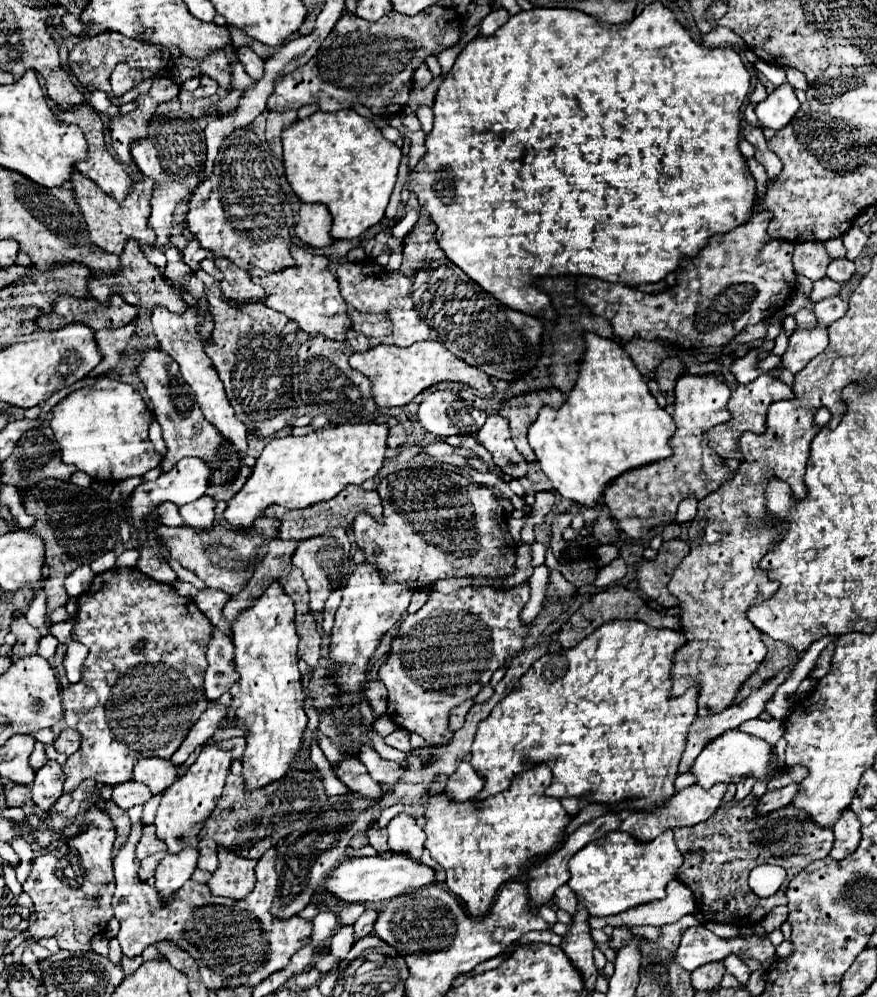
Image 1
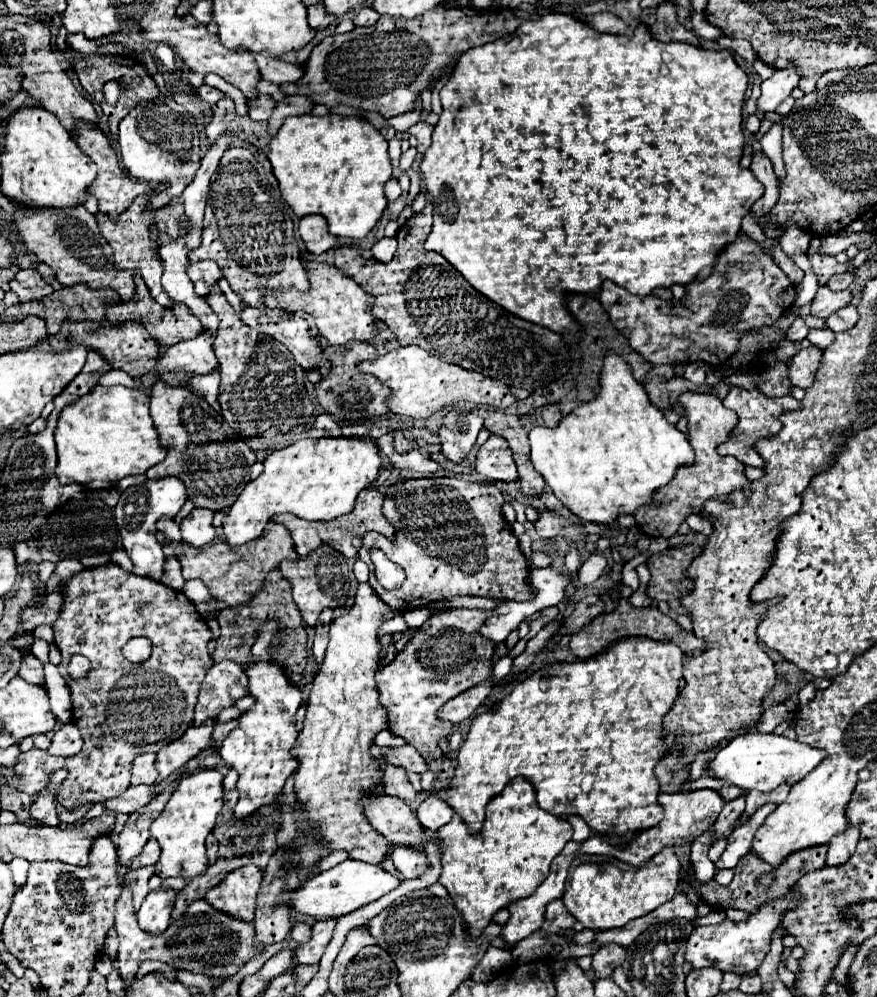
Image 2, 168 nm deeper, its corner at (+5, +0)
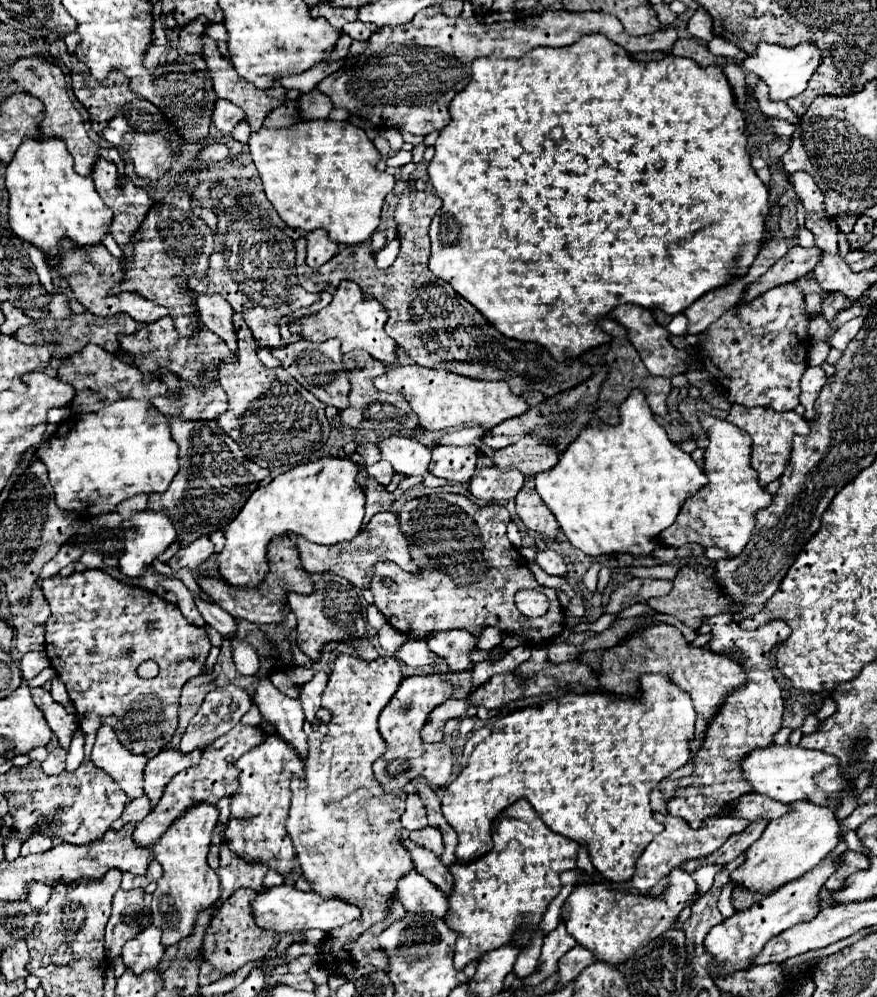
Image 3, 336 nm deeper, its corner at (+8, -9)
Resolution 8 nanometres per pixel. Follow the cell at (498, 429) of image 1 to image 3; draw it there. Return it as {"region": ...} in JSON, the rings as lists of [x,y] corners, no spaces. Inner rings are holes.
{"region":[[[484,467],[470,481],[470,493],[486,501],[508,501],[514,499],[524,483],[522,473],[516,467],[502,471],[500,467]]]}

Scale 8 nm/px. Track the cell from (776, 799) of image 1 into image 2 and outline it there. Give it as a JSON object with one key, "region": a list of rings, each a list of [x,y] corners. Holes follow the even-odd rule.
{"region":[[[765,804],[765,806],[761,806],[761,808],[749,818],[747,824],[743,824],[741,828],[737,828],[737,830],[729,836],[727,848],[725,848],[725,852],[721,854],[719,862],[715,864],[717,870],[725,870],[725,868],[735,868],[735,866],[737,866],[737,862],[749,852],[755,830],[765,822],[765,818],[767,818],[773,810],[775,810],[773,804]]]}

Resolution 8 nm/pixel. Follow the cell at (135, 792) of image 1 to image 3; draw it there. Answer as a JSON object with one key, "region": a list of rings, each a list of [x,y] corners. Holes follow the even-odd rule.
{"region":[[[146,795],[128,801],[126,807],[124,807],[124,813],[112,823],[112,829],[118,829],[120,825],[124,827],[126,823],[138,823],[138,821],[142,821],[150,813],[150,809],[152,809],[152,805],[150,805],[150,799],[146,799]]]}

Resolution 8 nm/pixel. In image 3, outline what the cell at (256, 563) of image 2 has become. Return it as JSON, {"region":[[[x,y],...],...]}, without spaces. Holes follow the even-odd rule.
{"region":[[[276,537],[268,547],[268,573],[258,587],[234,587],[220,577],[198,577],[196,579],[200,589],[212,597],[216,605],[228,611],[234,619],[246,619],[252,623],[280,623],[280,607],[286,603],[286,593],[304,593],[312,591],[310,573],[306,573],[298,559],[298,549],[290,537]]]}

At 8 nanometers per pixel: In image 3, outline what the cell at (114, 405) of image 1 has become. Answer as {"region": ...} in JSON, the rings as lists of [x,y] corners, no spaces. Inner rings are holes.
{"region":[[[118,401],[106,407],[106,413],[82,413],[66,433],[54,433],[38,447],[38,455],[48,467],[54,499],[60,509],[76,511],[84,517],[114,511],[116,505],[136,493],[166,491],[178,471],[178,445],[170,439],[168,417],[150,407],[150,401]]]}

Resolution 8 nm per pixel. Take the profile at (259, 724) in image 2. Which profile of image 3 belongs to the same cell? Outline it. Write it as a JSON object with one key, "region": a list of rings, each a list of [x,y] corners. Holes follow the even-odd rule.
{"region":[[[262,731],[264,741],[244,753],[236,763],[240,789],[232,795],[232,813],[226,827],[228,847],[246,861],[268,863],[270,869],[282,875],[294,869],[294,847],[286,831],[286,819],[290,809],[290,779],[304,771],[304,761],[296,749],[284,741],[278,733]]]}

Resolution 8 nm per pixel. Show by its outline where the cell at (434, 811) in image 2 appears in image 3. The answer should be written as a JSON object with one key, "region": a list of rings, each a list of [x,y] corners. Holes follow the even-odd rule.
{"region":[[[424,827],[424,829],[418,829],[418,831],[412,831],[410,833],[410,839],[430,851],[434,851],[436,855],[442,853],[442,833],[436,829],[436,827]]]}

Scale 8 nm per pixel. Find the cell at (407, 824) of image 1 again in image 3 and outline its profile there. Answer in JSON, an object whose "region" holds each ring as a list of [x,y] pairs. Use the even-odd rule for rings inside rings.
{"region":[[[414,869],[398,879],[398,899],[406,911],[426,911],[440,917],[446,915],[446,893]]]}

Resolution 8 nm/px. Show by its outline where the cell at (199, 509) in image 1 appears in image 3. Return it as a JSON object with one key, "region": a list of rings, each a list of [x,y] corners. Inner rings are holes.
{"region":[[[200,535],[196,541],[188,543],[188,545],[182,545],[178,549],[178,553],[168,561],[168,565],[172,569],[178,569],[178,567],[190,567],[190,569],[196,569],[202,561],[206,561],[210,555],[214,553],[214,545],[212,541],[208,539],[208,535]]]}

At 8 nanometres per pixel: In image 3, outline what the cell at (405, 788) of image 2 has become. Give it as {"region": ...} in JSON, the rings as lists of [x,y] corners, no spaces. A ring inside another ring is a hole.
{"region":[[[410,793],[406,797],[406,811],[402,813],[400,817],[400,823],[404,829],[408,831],[414,831],[414,829],[422,829],[428,825],[428,819],[426,819],[426,809],[420,801],[420,797],[416,793]]]}

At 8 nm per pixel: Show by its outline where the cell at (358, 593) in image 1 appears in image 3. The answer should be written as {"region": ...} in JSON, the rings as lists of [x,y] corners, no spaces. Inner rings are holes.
{"region":[[[338,653],[334,659],[334,671],[328,677],[326,689],[322,693],[322,709],[332,713],[328,723],[328,733],[312,733],[308,737],[308,757],[304,759],[304,779],[292,779],[292,807],[286,829],[292,837],[294,849],[300,859],[300,869],[308,881],[312,881],[314,891],[326,897],[346,899],[362,909],[362,915],[338,931],[326,935],[326,941],[320,949],[320,957],[298,957],[290,971],[304,973],[310,965],[328,959],[330,955],[348,953],[352,949],[352,941],[364,933],[370,925],[382,921],[386,917],[386,901],[396,893],[396,881],[404,871],[412,869],[410,853],[400,843],[400,815],[404,811],[406,793],[386,793],[382,783],[374,779],[372,763],[386,751],[386,741],[378,735],[378,715],[384,705],[392,699],[398,683],[402,681],[402,673],[398,669],[398,661],[394,657],[378,657],[376,661],[362,661],[358,657]]]}

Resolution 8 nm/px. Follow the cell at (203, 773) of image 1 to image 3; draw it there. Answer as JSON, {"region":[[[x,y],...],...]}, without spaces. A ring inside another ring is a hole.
{"region":[[[194,803],[188,807],[152,845],[154,859],[162,865],[164,875],[158,879],[158,887],[152,893],[152,919],[156,927],[162,927],[162,943],[174,945],[192,933],[196,913],[210,907],[220,895],[218,875],[206,863],[206,855],[212,841],[212,831],[218,823],[218,809],[210,803]]]}

